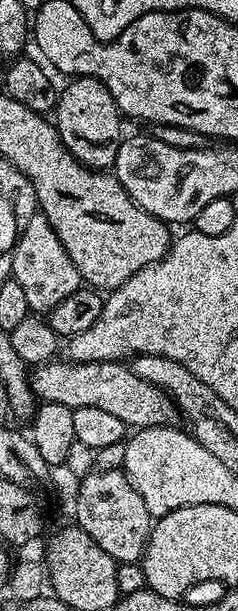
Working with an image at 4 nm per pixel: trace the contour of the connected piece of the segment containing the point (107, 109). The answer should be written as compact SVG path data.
M73 77L68 86L59 90L54 110L54 124L64 146L82 164L97 171L108 171L115 166L116 152L122 140L122 114L110 91L97 77Z

